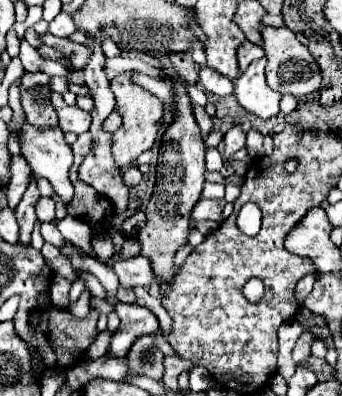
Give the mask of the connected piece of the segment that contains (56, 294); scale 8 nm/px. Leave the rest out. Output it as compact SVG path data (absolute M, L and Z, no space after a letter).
M55 275L53 277L53 285L50 287L50 299L51 303L54 303L56 307L66 308L70 304L69 290L71 288L71 281L61 277L61 275Z

